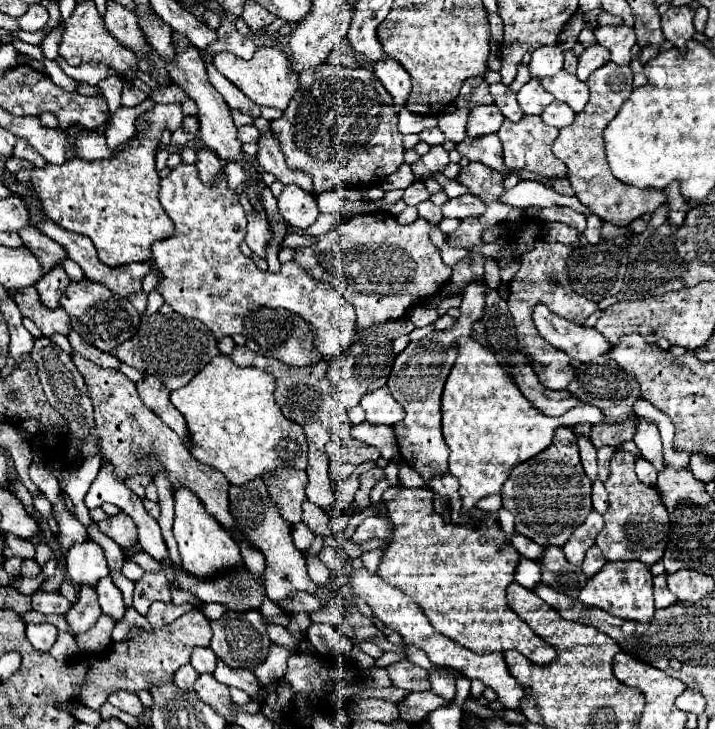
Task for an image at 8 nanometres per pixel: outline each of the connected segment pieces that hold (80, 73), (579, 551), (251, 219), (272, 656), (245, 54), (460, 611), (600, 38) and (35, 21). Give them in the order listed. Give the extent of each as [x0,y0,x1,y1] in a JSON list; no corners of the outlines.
[[56,57,118,85],[562,511,604,567],[246,209,270,257],[254,645,298,687],[200,17,258,59],[376,485,554,665],[594,27,636,65],[16,5,48,33]]

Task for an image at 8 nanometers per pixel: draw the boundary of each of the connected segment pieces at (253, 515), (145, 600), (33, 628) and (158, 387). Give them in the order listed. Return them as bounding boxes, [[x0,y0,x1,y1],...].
[[230,477,318,601],[134,569,170,615],[26,623,58,651],[136,375,190,445]]

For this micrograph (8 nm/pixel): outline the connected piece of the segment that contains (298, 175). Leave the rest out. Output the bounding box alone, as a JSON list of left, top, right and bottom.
[256,131,314,193]

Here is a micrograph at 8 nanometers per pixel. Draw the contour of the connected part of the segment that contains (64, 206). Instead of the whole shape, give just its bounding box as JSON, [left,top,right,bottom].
[16,103,182,267]

